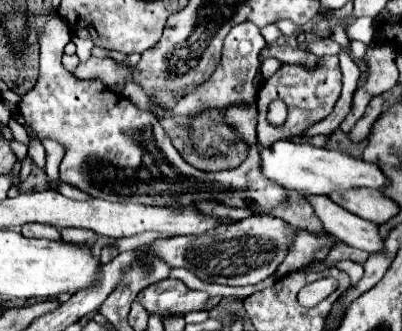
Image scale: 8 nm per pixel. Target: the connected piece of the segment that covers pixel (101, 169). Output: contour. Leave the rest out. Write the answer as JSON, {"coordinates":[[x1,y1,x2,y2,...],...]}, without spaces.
{"coordinates":[[48,17,44,23,44,29,38,37,40,43,40,77,32,91,24,95,18,109,28,121,28,125,36,132,37,139,58,141,64,145,66,155,60,163,60,179,72,187,78,187,80,191,88,193,96,199,106,201,130,201,130,203,144,203,144,205,194,205,196,199,218,199,230,207,250,207,256,213,268,213,278,203,284,201,286,189,276,185,274,181,266,179,260,171,260,151,258,151,258,139,256,139,256,123,258,123,258,109,256,103,236,103,228,105,224,109,224,123,232,129,236,129,236,135,250,135,250,153,248,159,236,169,228,173,204,173,188,165,180,153,170,143,168,135,164,133,162,125,156,121,156,117,148,111,140,111,128,97,120,97,114,91,108,91,106,85,100,79,92,81,76,81,68,75,68,71,62,65,62,41,72,39,72,29,66,21]]}

